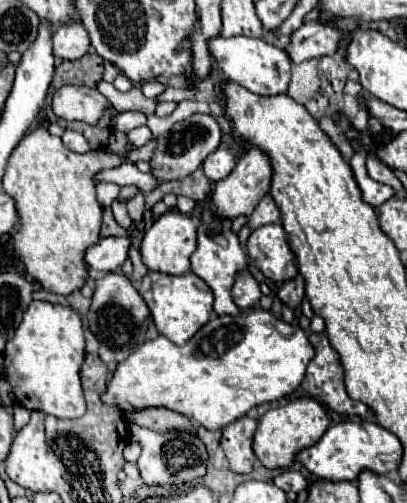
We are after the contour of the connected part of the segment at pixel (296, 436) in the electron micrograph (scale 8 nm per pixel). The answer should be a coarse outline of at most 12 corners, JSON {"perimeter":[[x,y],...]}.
{"perimeter":[[314,398],[262,416],[254,454],[264,468],[290,468],[330,418]]}

